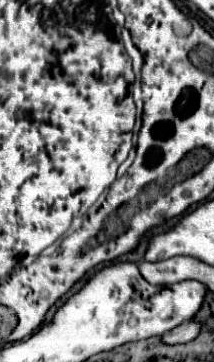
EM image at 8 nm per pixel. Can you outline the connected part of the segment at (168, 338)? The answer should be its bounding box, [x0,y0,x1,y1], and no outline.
[162,321,198,345]

